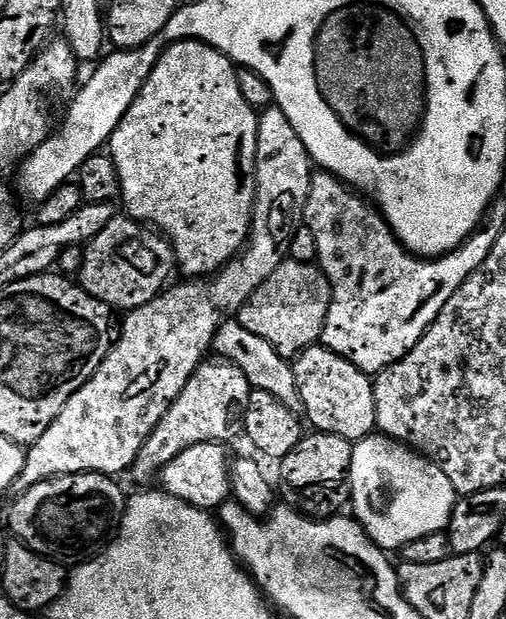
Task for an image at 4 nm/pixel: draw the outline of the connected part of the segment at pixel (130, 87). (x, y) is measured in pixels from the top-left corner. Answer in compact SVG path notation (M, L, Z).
M155 39L146 45L141 45L138 49L119 49L107 52L93 66L93 69L95 68L94 74L86 82L83 80L77 86L73 96L69 98L69 101L71 100L70 110L67 111L62 126L59 129L57 126L56 131L51 132L46 141L40 143L40 147L36 147L36 151L29 153L23 159L22 164L17 166L18 189L16 185L16 193L23 202L26 200L31 207L42 205L44 199L48 199L48 195L52 195L52 191L56 191L60 186L67 184L77 174L78 168L84 163L84 159L88 159L94 153L103 152L109 146L111 135L116 131L116 127L120 127L120 119L124 119L124 115L128 115L128 107L132 107L132 103L140 95L148 75L152 75L154 64L161 57L163 48L163 42Z

